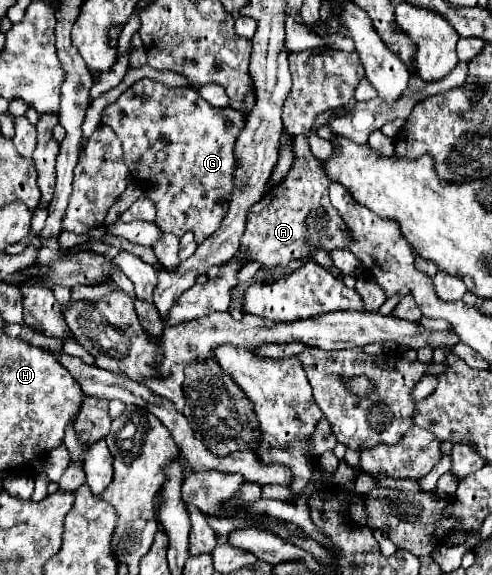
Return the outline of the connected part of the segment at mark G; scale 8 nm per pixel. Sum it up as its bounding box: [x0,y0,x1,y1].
[103,79,245,243]

